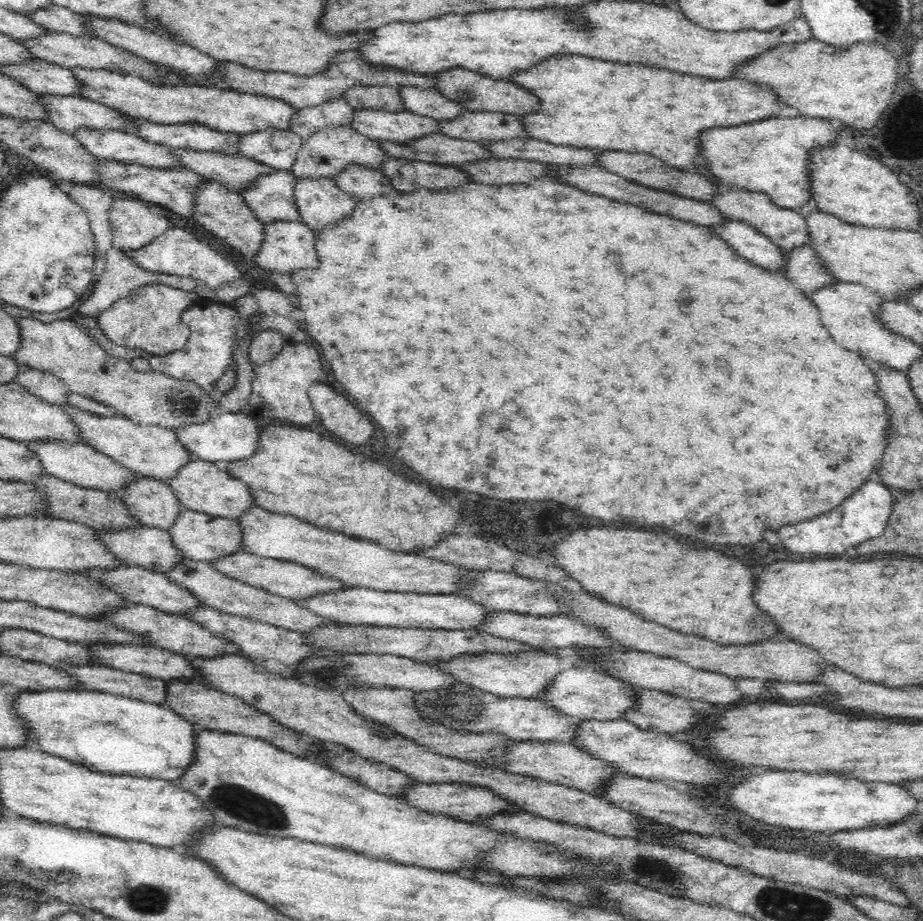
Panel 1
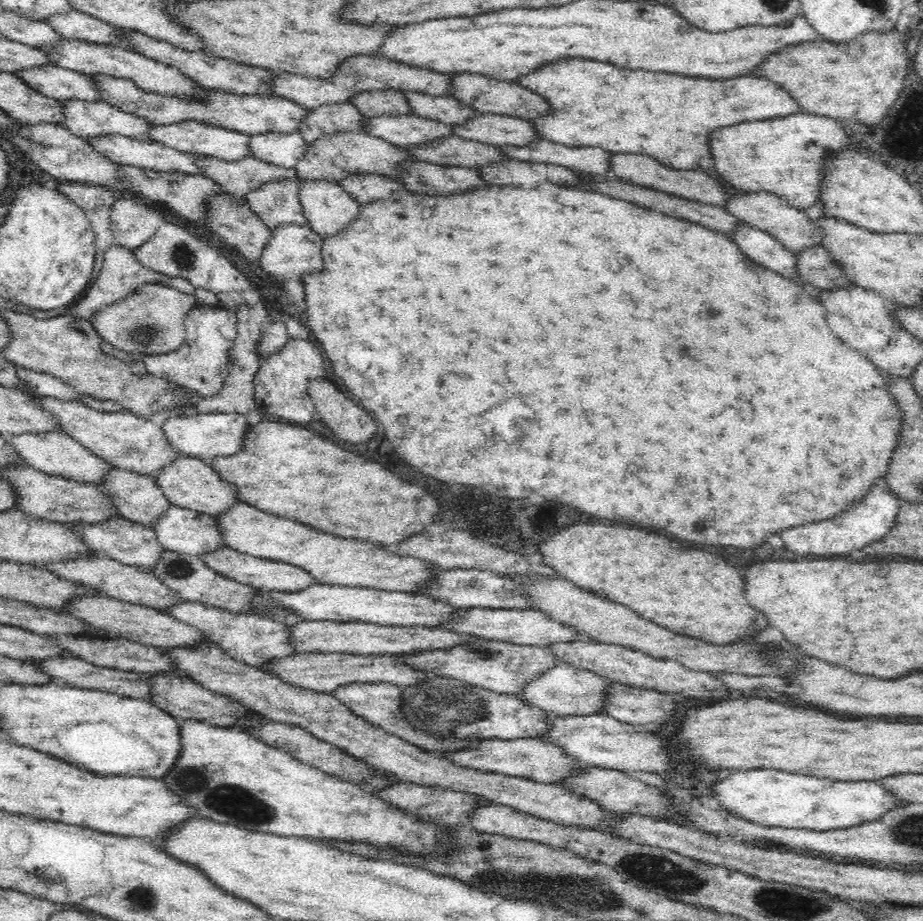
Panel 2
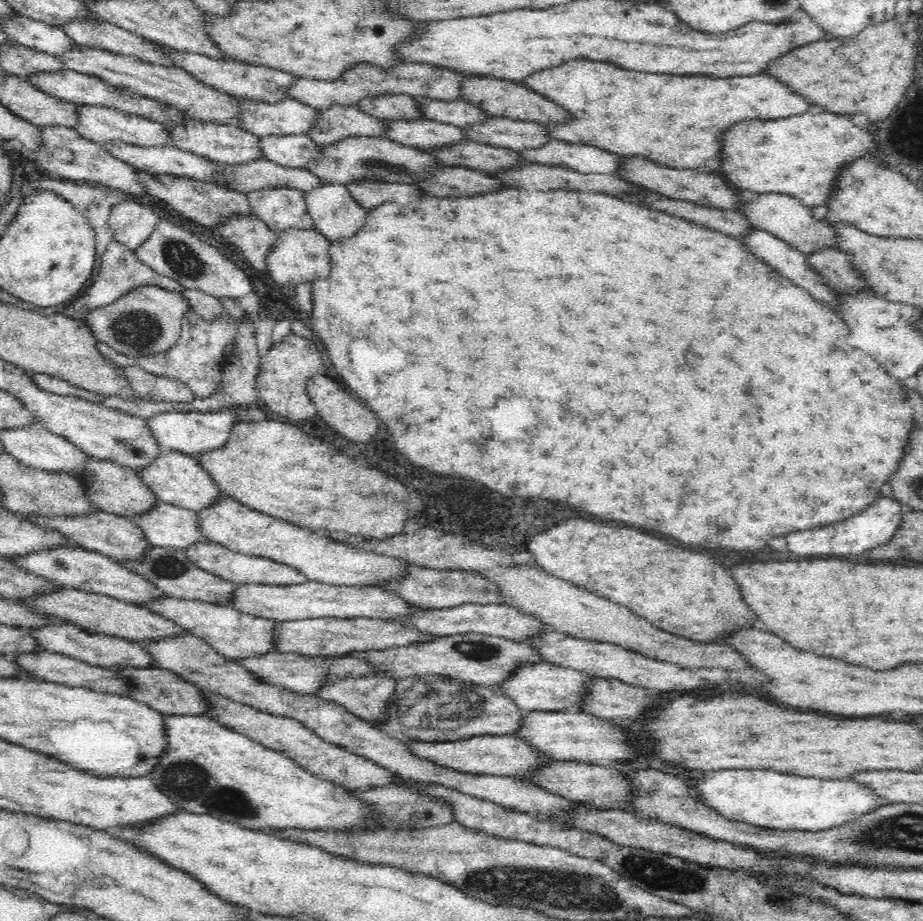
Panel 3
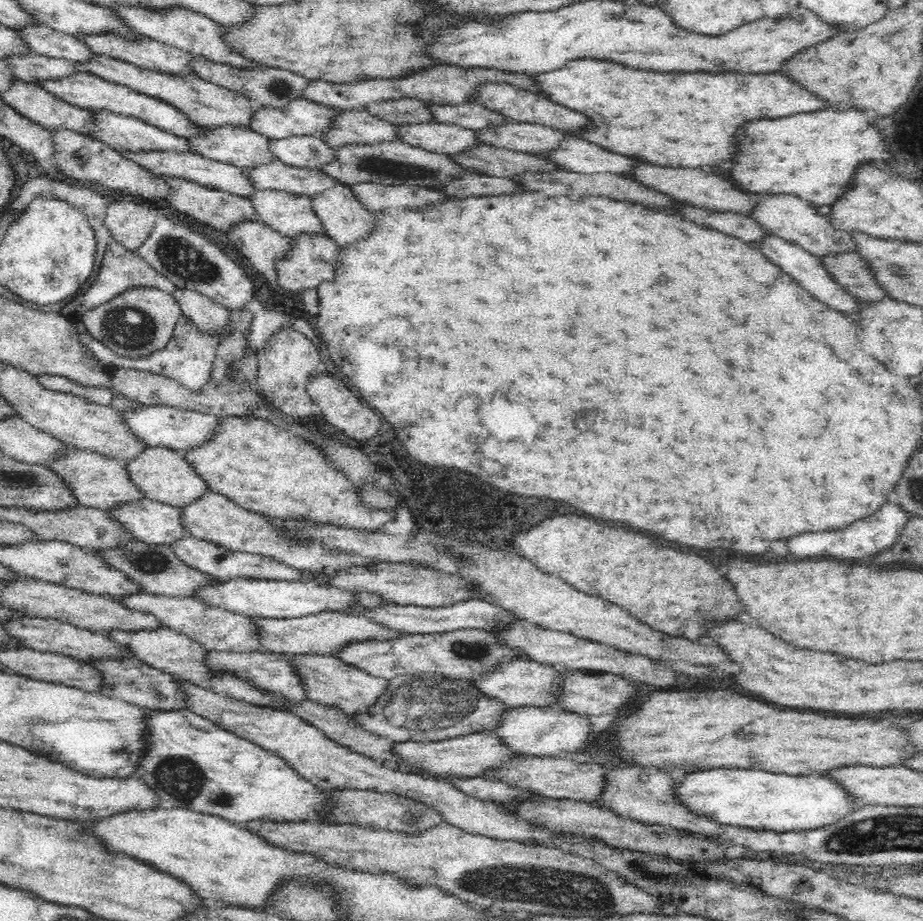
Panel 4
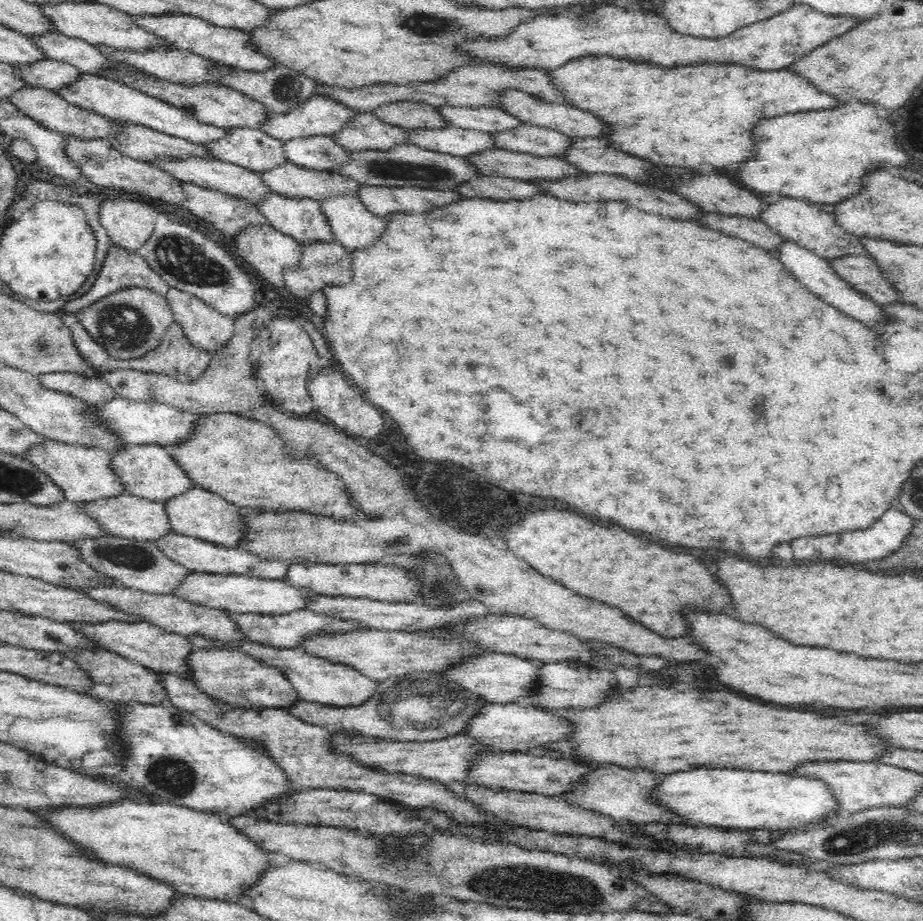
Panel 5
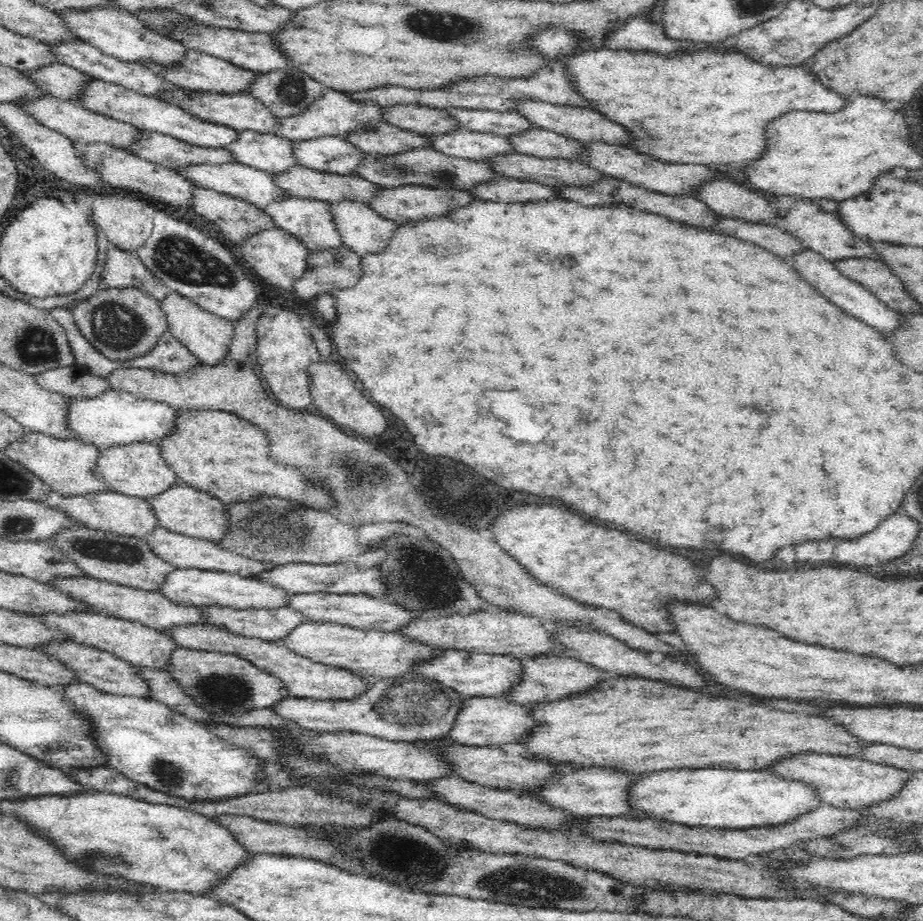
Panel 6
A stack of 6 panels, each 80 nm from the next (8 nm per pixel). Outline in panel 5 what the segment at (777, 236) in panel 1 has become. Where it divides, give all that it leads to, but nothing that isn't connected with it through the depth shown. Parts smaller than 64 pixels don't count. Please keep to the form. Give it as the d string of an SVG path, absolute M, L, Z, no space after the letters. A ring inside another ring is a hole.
M774 197L762 208L759 219L768 225L768 228L777 232L784 240L792 241L828 260L847 254L865 254L859 237L844 232L836 224L833 213L823 211L820 205L806 199Z

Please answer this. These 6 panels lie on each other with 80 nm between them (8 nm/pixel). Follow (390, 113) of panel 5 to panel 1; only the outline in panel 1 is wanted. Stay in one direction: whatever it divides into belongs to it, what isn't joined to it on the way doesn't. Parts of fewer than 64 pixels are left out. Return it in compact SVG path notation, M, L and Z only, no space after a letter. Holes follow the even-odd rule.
M356 85L344 91L345 99L351 107L404 111L399 87L396 85Z

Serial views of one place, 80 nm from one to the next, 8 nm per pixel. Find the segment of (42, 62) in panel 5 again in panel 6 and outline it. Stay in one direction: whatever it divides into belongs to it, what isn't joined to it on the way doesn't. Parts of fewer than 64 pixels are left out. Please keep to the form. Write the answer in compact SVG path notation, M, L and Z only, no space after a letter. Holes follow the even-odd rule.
M58 61L36 67L28 71L27 75L41 92L64 100L76 100L76 96L83 91L89 79L92 78L73 66Z

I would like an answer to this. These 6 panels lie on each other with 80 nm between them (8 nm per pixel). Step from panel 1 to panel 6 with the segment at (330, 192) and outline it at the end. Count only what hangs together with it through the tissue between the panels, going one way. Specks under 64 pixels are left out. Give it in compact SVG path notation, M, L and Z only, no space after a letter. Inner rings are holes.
M357 200L329 203L329 211L343 246L361 257L382 251L397 227L396 221L378 216L375 210Z

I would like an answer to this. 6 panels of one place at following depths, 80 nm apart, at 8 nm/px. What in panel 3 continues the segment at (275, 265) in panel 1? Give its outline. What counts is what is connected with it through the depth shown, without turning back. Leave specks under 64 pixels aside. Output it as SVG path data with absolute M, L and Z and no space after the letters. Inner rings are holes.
M289 228L277 233L271 251L267 254L266 271L280 286L295 287L308 283L322 274L328 274L329 258L327 250L329 240L316 229Z

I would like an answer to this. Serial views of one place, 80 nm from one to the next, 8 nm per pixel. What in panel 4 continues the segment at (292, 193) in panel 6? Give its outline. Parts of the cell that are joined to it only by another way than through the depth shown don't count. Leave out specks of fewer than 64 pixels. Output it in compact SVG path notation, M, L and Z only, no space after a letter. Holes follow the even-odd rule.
M276 160L244 168L244 172L253 190L287 190L310 198L339 183L319 169L297 168Z

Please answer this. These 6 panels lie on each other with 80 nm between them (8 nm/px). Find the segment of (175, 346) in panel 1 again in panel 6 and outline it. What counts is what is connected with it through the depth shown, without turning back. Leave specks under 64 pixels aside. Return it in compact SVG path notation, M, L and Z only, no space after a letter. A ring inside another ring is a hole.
M136 287L96 292L80 304L72 304L70 311L88 341L102 354L117 361L138 358L149 353L169 329L168 315L160 305L160 300Z

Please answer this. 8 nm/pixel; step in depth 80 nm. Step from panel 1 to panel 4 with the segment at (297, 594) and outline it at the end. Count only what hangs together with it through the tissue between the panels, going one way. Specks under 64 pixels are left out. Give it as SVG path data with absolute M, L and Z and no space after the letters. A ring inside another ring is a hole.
M188 536L182 538L180 542L175 545L169 545L174 553L178 554L180 559L184 560L186 565L199 570L203 573L212 575L215 579L220 580L234 580L234 578L256 579L257 581L303 581L304 576L296 568L286 566L282 562L278 562L271 557L260 556L259 554L248 554L244 551L238 552L228 550L219 544L199 539L198 537Z

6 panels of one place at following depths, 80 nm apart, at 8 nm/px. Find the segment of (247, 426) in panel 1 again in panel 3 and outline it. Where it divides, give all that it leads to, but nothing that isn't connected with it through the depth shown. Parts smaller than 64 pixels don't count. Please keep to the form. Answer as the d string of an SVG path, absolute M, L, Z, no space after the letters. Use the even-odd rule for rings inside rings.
M172 410L152 416L148 425L155 432L164 452L183 453L184 455L198 456L205 453L212 453L216 450L223 450L233 436L234 426L242 422L239 414L227 411L216 413L182 413Z

